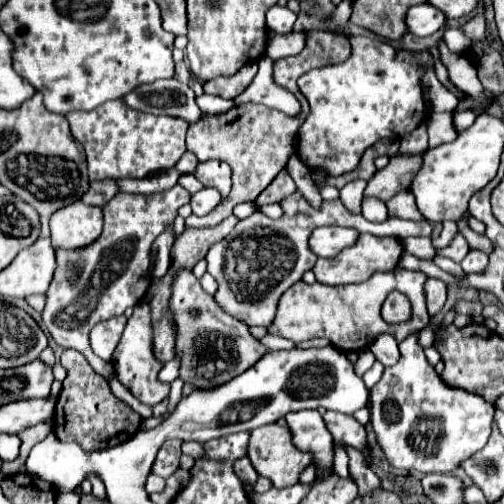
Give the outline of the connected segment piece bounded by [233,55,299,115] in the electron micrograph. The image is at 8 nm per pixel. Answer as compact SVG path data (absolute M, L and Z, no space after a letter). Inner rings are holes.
M263 55L259 59L259 73L251 81L251 85L239 97L235 97L233 101L237 105L241 105L245 101L261 103L261 105L279 109L287 115L299 113L299 101L289 91L275 85L275 81L273 81L273 61L267 55Z

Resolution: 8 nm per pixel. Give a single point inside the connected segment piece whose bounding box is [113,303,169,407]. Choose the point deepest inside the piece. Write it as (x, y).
(136, 367)

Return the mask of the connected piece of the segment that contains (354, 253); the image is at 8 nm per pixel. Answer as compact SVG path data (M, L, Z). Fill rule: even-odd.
M361 235L359 243L355 243L353 247L347 247L345 251L341 251L339 255L331 257L331 259L317 259L313 273L317 277L319 283L323 285L345 285L345 283L363 283L367 281L373 273L377 271L393 271L397 267L397 261L403 253L403 247L399 243L399 239L393 237L373 237L373 235Z

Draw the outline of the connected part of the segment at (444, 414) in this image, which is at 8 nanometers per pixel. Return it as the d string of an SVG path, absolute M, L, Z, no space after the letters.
M409 335L405 341L401 341L399 351L401 359L397 361L397 365L385 369L381 381L371 389L369 395L371 427L375 431L375 439L383 449L387 461L395 469L407 469L419 473L433 473L433 471L451 473L459 467L463 459L467 459L467 455L473 455L475 451L485 447L491 433L493 405L475 393L467 393L463 389L449 389L439 379L435 369L427 363L423 347L417 343L417 335Z

